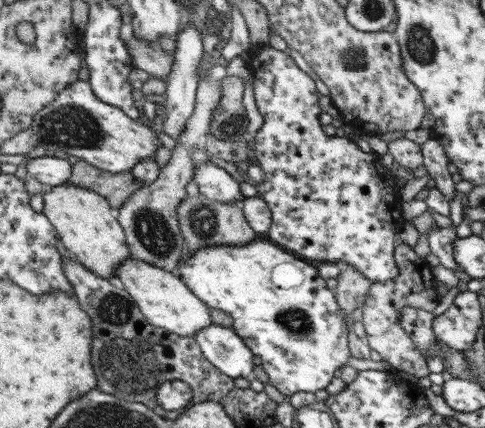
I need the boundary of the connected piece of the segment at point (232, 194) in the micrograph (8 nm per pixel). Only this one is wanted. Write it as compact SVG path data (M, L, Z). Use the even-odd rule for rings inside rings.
M208 162L202 164L193 174L199 192L210 199L240 203L246 199L241 191L241 183L236 181L226 169Z

